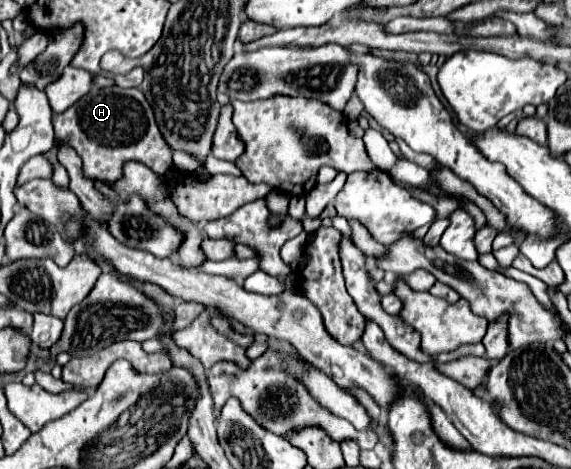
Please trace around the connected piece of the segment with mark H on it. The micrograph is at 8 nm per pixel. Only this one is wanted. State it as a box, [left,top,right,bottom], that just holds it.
[53,87,173,181]

